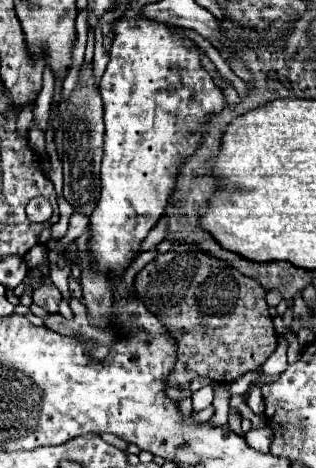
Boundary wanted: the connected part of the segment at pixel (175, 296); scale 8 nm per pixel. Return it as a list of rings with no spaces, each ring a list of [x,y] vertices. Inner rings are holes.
[[[179,244],[159,254],[137,272],[135,288],[147,310],[163,320],[177,340],[177,368],[169,374],[167,382],[167,394],[173,400],[189,398],[189,384],[195,376],[231,384],[261,366],[277,348],[265,288],[227,262],[205,254],[195,244]]]

